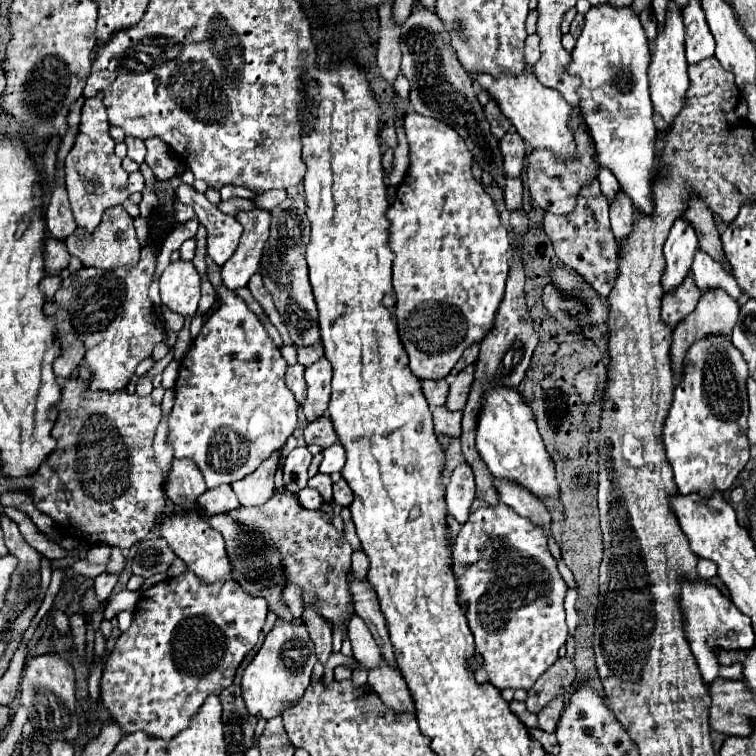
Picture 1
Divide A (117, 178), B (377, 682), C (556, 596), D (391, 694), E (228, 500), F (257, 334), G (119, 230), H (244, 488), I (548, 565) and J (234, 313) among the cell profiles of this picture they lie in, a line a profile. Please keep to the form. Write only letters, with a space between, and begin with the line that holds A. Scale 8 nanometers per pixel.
A
B D
C I
E
F J
G
H

